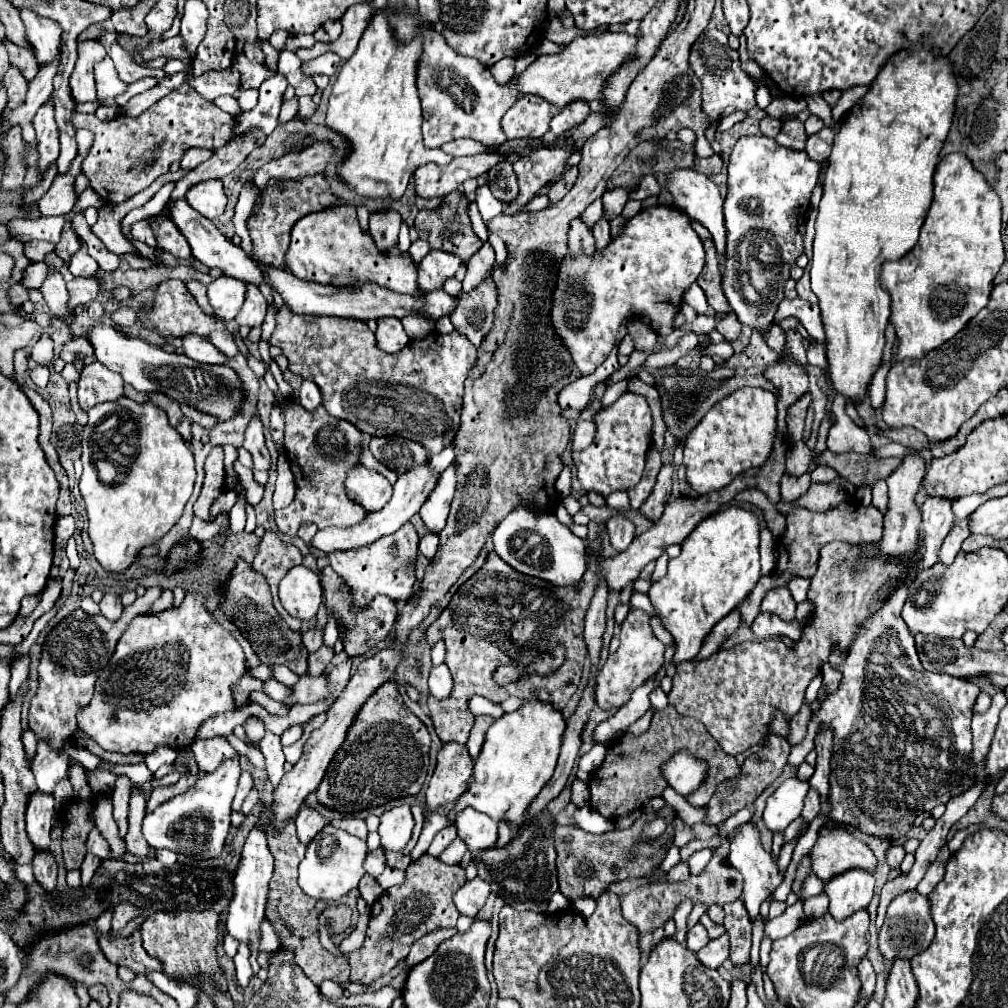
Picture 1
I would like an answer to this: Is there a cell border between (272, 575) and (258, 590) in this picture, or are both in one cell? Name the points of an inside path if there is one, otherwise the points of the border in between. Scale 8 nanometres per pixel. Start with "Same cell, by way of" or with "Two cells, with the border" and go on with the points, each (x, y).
Two cells, with the border (251, 565), (254, 571), (264, 576), (266, 583), (269, 585), (276, 611), (282, 616), (282, 619), (285, 619), (290, 629), (301, 632)

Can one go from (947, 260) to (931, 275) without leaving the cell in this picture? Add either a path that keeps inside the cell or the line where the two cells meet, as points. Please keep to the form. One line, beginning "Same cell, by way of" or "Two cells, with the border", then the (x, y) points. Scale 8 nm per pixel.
Same cell, by way of (936, 266)

